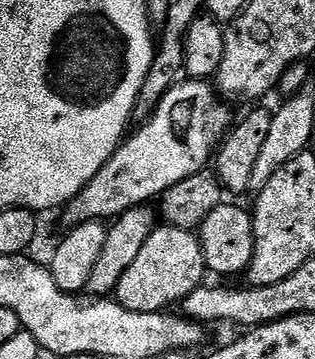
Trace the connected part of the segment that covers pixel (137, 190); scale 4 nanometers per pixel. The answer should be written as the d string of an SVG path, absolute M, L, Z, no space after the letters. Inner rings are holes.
M187 78L174 83L153 109L152 116L122 141L105 167L60 211L64 229L70 231L88 222L115 219L131 208L152 203L152 198L160 199L179 180L187 180L187 176L206 169L215 144L231 129L231 118L229 122L224 105L214 85L204 79Z

